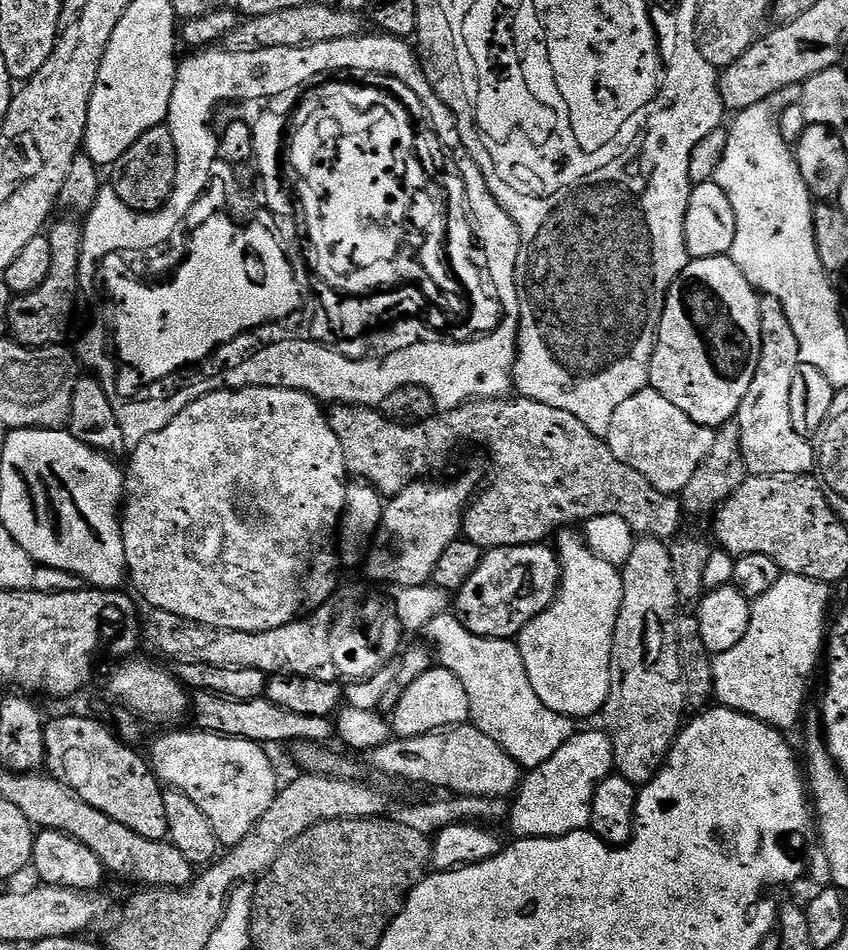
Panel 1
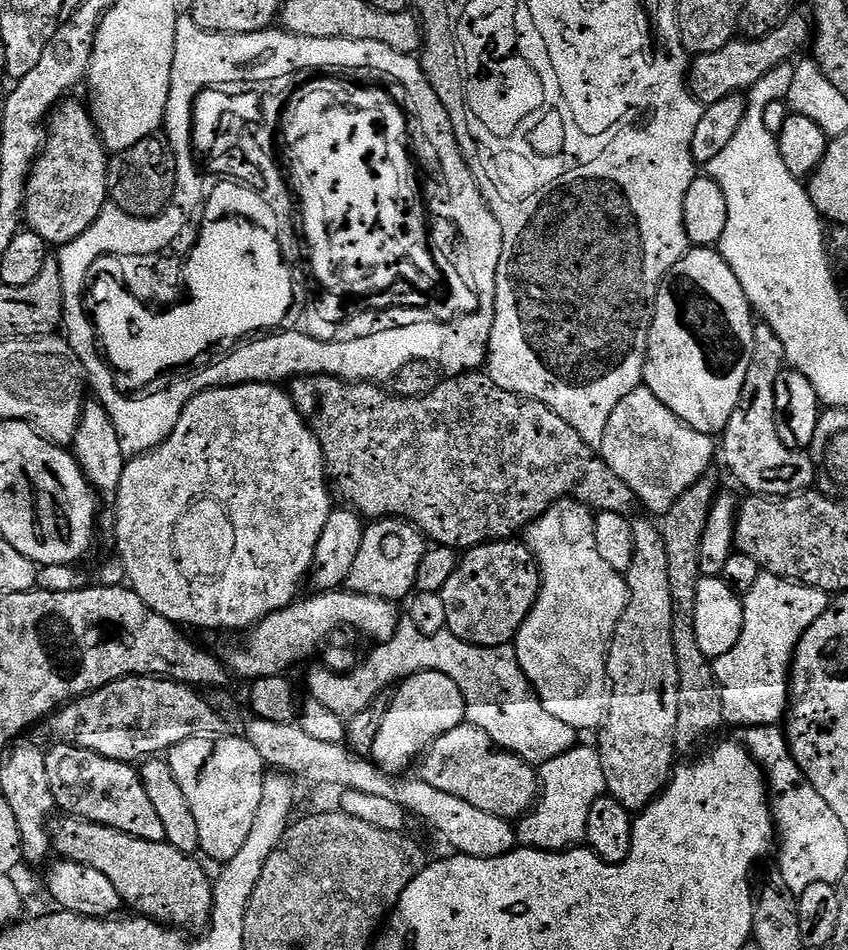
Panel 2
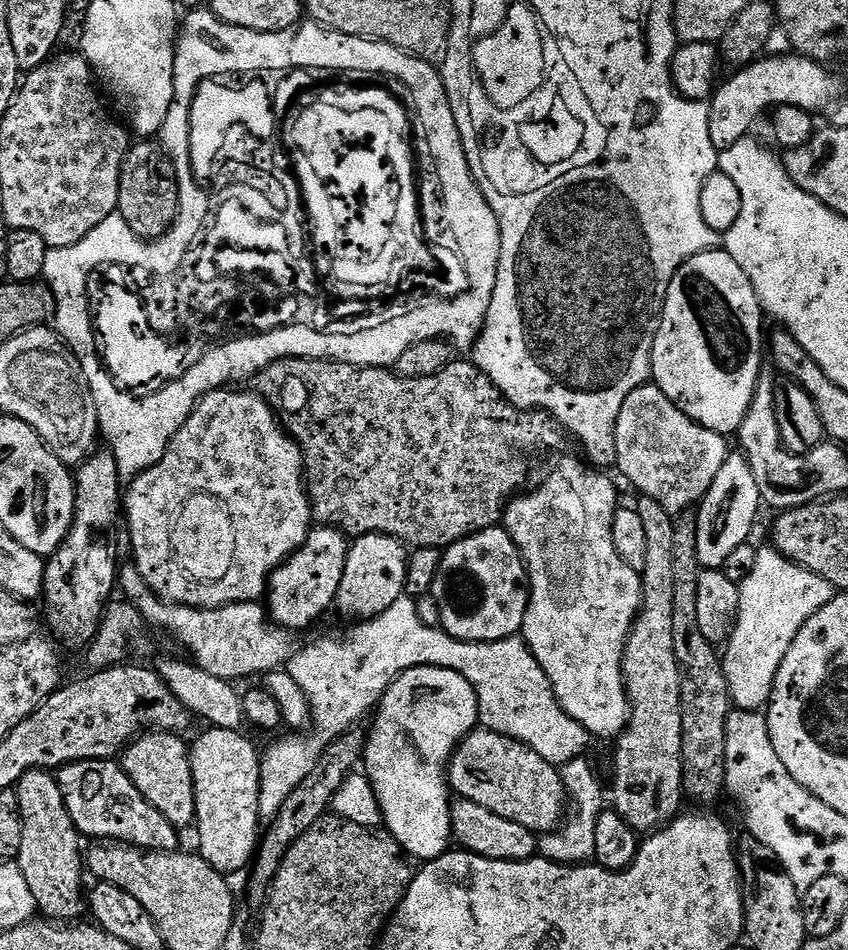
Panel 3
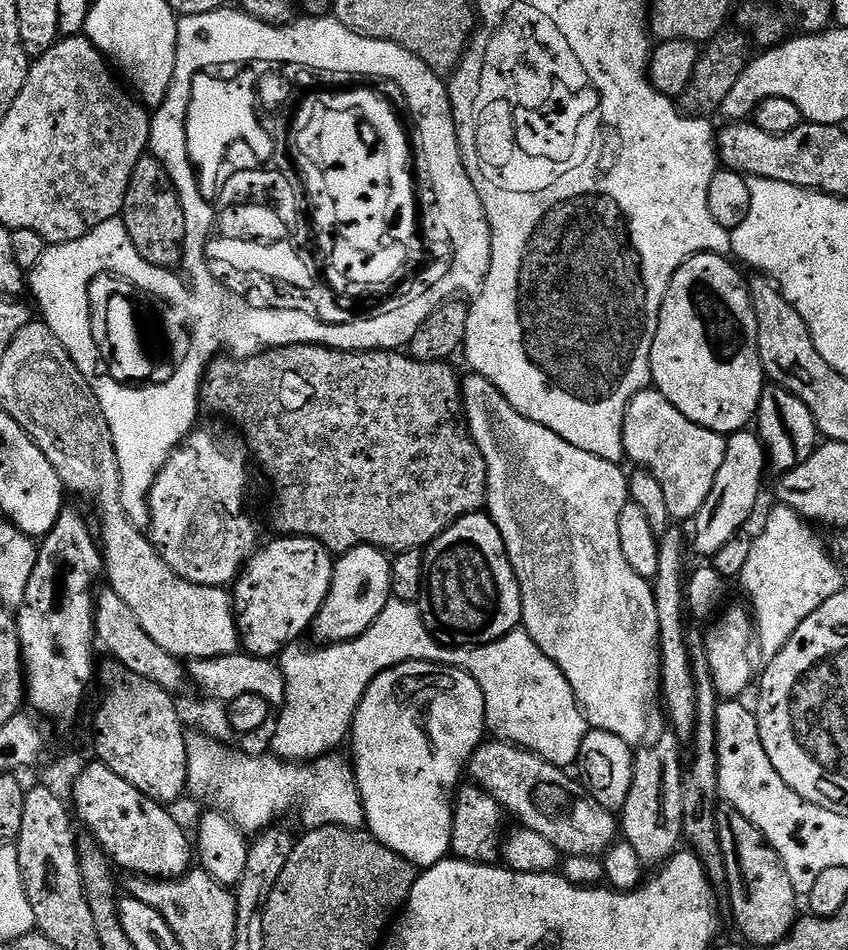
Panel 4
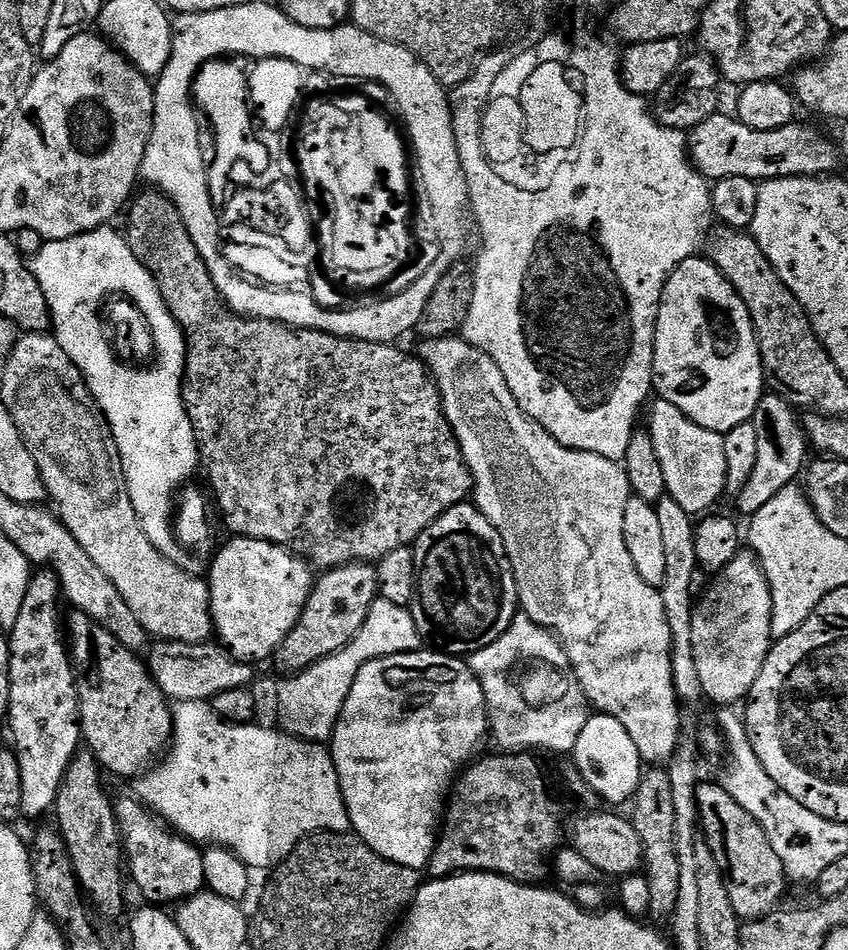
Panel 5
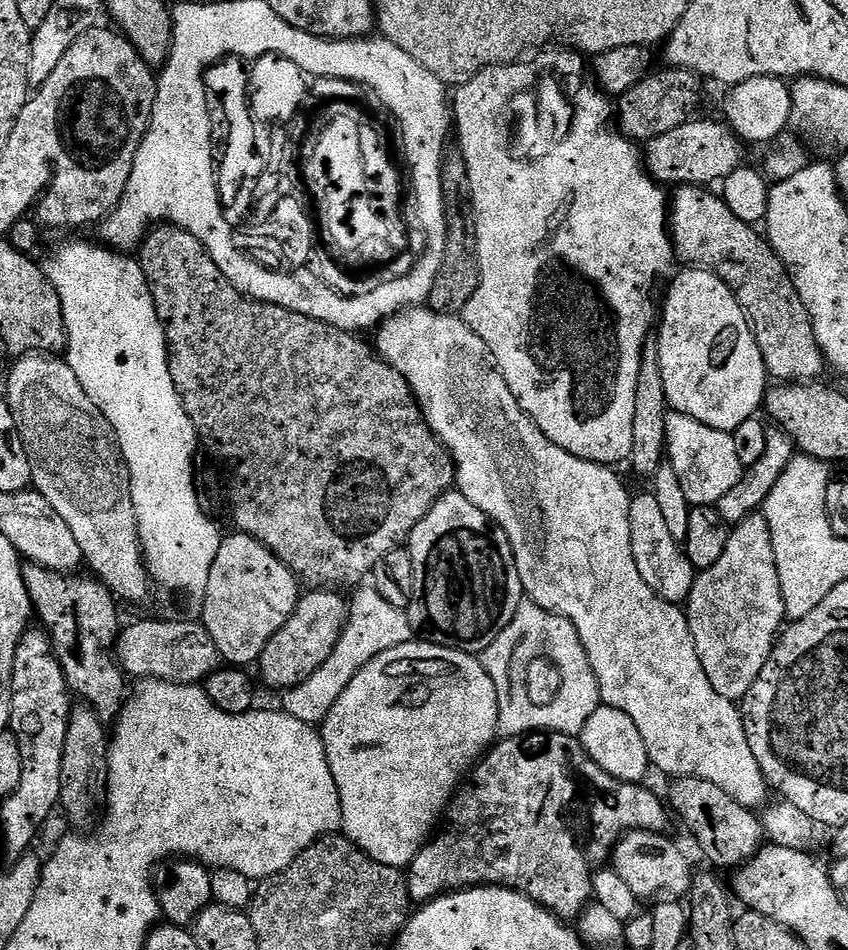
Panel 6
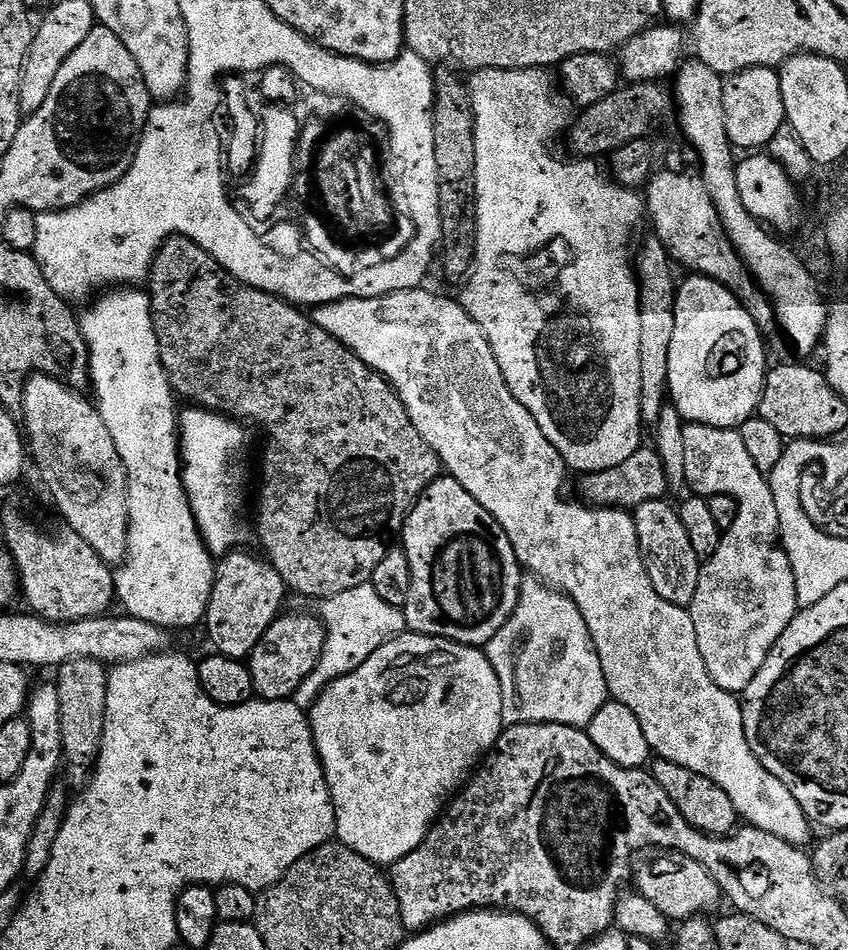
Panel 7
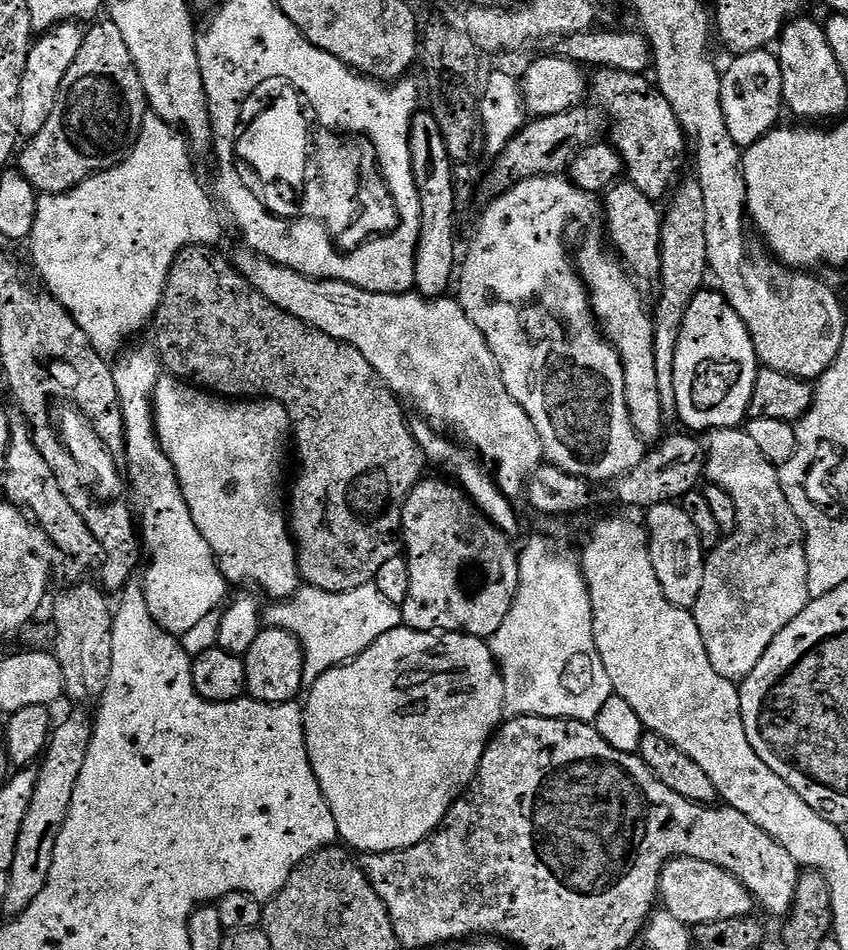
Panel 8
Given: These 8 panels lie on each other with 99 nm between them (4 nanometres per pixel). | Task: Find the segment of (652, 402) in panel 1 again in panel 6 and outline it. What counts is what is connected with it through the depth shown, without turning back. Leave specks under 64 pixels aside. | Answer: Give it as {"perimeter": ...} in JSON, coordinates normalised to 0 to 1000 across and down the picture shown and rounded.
{"perimeter":[[[789,433],[785,440],[785,484],[792,488],[804,509],[804,518],[816,533],[844,532],[847,524],[866,513],[880,496],[880,491],[866,474],[866,461],[861,455],[848,455],[795,433]]]}

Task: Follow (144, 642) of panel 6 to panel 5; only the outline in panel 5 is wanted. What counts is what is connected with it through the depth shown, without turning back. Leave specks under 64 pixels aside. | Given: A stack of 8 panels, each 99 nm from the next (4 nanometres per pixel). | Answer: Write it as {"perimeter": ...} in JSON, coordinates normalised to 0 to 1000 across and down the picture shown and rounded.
{"perimeter":[[[196,674],[183,680],[185,682],[180,681],[172,691],[175,706],[179,708],[184,721],[203,739],[215,737],[219,739],[229,739],[230,737],[249,739],[251,735],[257,731],[265,729],[267,726],[294,723],[298,719],[296,716],[302,712],[303,704],[298,700],[287,699],[284,695],[276,693],[255,676],[225,678],[224,676]]]}

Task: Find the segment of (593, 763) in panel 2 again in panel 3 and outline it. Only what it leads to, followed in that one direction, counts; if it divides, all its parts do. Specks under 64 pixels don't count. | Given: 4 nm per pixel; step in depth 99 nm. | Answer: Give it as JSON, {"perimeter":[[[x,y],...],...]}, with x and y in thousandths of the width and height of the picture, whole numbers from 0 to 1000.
{"perimeter":[[[693,798],[673,800],[660,808],[660,818],[670,837],[667,858],[654,876],[643,876],[636,881],[634,897],[640,904],[654,909],[683,912],[697,909],[703,904],[700,869],[705,869],[708,856],[715,851],[715,829],[708,826],[708,817],[698,809]]]}

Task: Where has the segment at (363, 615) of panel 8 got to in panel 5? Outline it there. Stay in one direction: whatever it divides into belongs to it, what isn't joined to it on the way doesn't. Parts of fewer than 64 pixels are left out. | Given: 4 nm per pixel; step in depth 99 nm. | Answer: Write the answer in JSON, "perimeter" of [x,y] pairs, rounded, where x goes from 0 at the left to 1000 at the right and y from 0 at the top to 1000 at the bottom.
{"perimeter":[[[445,629],[436,638],[432,655],[427,655],[427,663],[422,663],[409,680],[380,693],[380,697],[366,701],[361,706],[335,714],[340,716],[333,717],[325,728],[325,741],[330,744],[329,765],[354,779],[390,780],[403,752],[403,743],[408,743],[408,735],[413,735],[413,722],[417,722],[417,714],[422,714],[422,705],[427,705],[432,697],[465,688],[494,686],[496,682],[498,671],[489,647],[481,640],[471,640],[465,638],[465,634]]]}

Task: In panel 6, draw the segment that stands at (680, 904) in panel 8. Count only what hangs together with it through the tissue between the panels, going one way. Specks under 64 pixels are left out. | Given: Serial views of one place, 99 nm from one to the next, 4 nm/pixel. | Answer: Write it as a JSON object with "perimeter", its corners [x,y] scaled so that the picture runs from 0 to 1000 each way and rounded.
{"perimeter":[[[737,876],[723,893],[719,913],[738,933],[743,933],[743,937],[748,937],[751,945],[807,945],[815,939],[818,915],[802,898],[801,891],[788,882],[777,876]]]}

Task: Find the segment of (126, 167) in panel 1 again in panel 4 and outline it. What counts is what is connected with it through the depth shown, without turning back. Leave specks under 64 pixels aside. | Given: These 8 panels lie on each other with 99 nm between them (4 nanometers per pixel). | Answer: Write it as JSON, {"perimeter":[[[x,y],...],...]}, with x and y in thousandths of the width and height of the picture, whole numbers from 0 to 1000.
{"perimeter":[[[178,162],[170,163],[163,175],[158,175],[158,183],[153,183],[144,231],[159,262],[172,276],[199,283],[206,283],[213,277],[218,255],[217,222],[198,180]]]}

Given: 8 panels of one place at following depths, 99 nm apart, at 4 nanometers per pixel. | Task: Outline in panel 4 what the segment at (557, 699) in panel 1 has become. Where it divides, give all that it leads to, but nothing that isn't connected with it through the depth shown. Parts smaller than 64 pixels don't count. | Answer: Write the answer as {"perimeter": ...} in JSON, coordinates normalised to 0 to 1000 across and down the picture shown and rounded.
{"perimeter":[[[552,394],[546,397],[542,406],[542,419],[545,422],[545,437],[552,447],[552,455],[557,458],[557,464],[564,469],[564,474],[568,478],[568,482],[573,486],[573,495],[575,496],[575,525],[573,527],[574,542],[579,543],[583,554],[587,554],[587,562],[592,562],[592,571],[597,575],[597,583],[601,587],[601,596],[606,600],[606,604],[611,608],[611,617],[613,618],[613,628],[616,629],[616,638],[618,639],[618,647],[616,649],[616,661],[625,667],[625,672],[630,672],[630,676],[634,676],[634,680],[639,684],[639,688],[644,688],[652,695],[663,705],[663,709],[667,709],[667,718],[672,718],[672,722],[677,726],[680,739],[684,740],[684,747],[689,751],[690,758],[693,759],[693,765],[698,768],[715,768],[719,773],[729,773],[729,777],[733,777],[733,781],[746,785],[754,784],[761,778],[759,774],[764,771],[764,753],[768,752],[768,741],[776,737],[779,732],[778,723],[778,678],[777,678],[777,655],[775,639],[772,638],[772,625],[770,616],[765,612],[758,611],[752,604],[748,604],[748,600],[743,596],[743,592],[738,592],[737,585],[733,583],[733,569],[729,567],[729,541],[733,541],[733,533],[738,533],[743,528],[741,520],[741,501],[735,497],[735,492],[724,486],[715,486],[715,482],[705,482],[700,478],[691,478],[691,474],[682,474],[682,469],[672,469],[672,465],[667,465],[663,461],[658,461],[658,457],[653,457],[653,453],[644,453],[644,448],[634,448],[634,444],[625,444],[625,440],[620,440],[616,436],[611,436],[606,432],[606,427],[601,427],[601,423],[597,423],[597,419],[588,413],[579,402],[571,396]]]}

